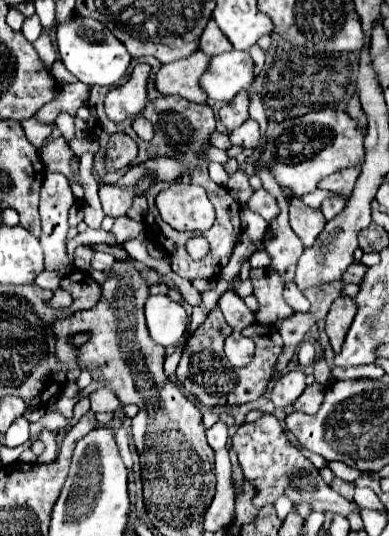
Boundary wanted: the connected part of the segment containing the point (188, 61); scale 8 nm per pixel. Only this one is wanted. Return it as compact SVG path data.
M196 51L196 55L162 65L154 77L156 91L160 95L180 95L192 103L206 103L208 97L198 87L198 79L206 71L208 61L210 57L206 53Z

